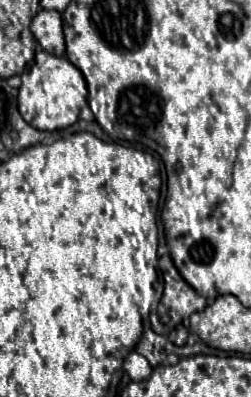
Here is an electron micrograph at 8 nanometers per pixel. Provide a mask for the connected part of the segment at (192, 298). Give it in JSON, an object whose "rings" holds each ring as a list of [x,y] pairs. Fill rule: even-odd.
{"rings":[[[169,255],[159,258],[158,269],[165,283],[161,303],[175,321],[185,321],[193,311],[205,309],[205,299],[199,293],[193,293],[193,287],[179,275]]]}

